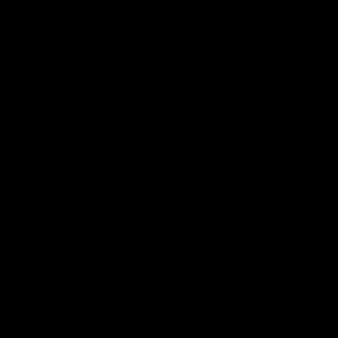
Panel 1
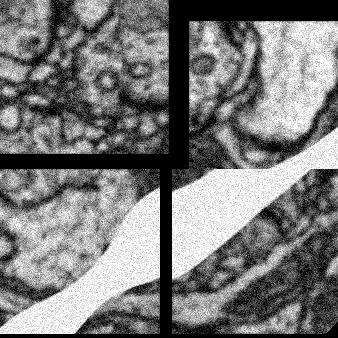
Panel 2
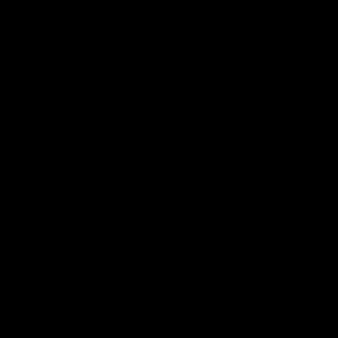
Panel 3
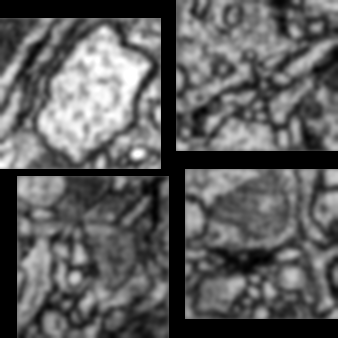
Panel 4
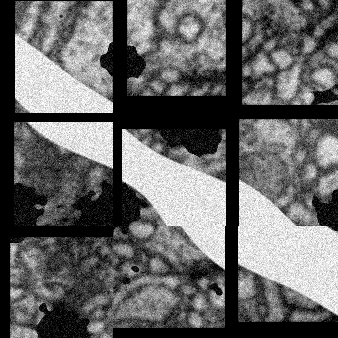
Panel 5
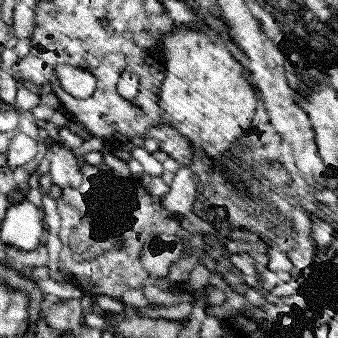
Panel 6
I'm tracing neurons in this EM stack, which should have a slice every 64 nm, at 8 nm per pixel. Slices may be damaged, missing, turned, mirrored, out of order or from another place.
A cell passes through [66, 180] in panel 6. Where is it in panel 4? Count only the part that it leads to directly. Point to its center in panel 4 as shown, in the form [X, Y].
[287, 101]

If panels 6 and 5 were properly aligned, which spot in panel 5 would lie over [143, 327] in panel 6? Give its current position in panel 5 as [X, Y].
[149, 299]

